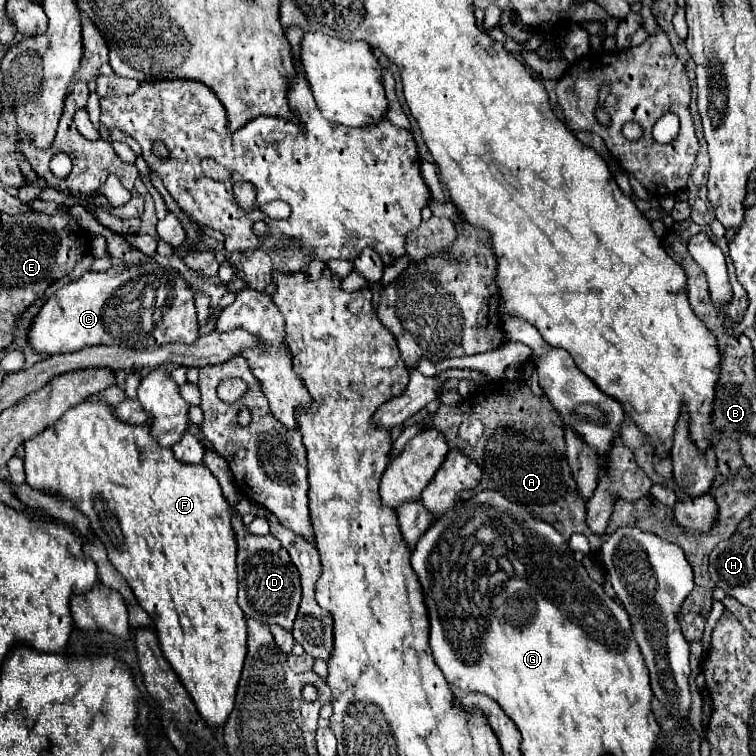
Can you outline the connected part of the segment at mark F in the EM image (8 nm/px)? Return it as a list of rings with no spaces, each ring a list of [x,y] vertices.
[[[82,402],[82,404],[76,404],[54,426],[46,428],[36,438],[30,438],[24,444],[24,450],[26,450],[26,454],[24,454],[26,484],[32,486],[32,488],[50,492],[50,494],[60,494],[64,500],[70,500],[84,516],[88,516],[94,534],[100,538],[100,542],[108,550],[108,558],[110,558],[112,566],[126,578],[126,582],[132,588],[138,604],[154,620],[164,658],[170,662],[170,666],[178,674],[180,682],[184,684],[184,688],[192,696],[202,720],[212,730],[222,728],[224,722],[228,720],[228,714],[232,712],[236,690],[238,690],[238,682],[240,682],[240,670],[242,670],[244,660],[246,660],[246,616],[240,610],[240,606],[236,604],[236,592],[238,592],[236,578],[238,578],[238,572],[236,572],[236,538],[234,538],[234,530],[232,530],[232,518],[236,514],[254,514],[256,517],[266,517],[270,512],[264,506],[258,506],[252,500],[242,500],[242,502],[238,502],[234,506],[228,504],[228,500],[222,494],[222,488],[220,488],[218,480],[212,476],[212,472],[206,466],[202,466],[202,464],[192,466],[192,464],[178,462],[170,448],[160,448],[156,444],[156,440],[150,436],[150,428],[148,426],[130,426],[126,422],[116,420],[106,402]]]

